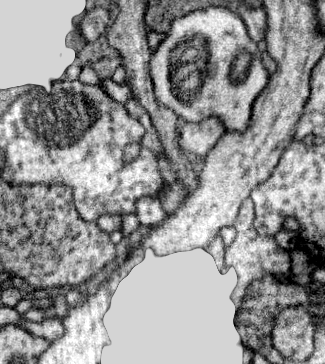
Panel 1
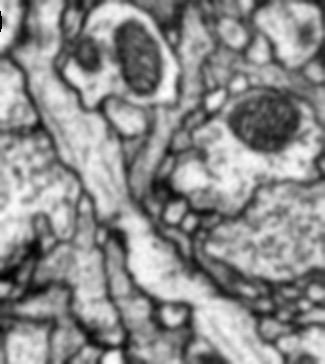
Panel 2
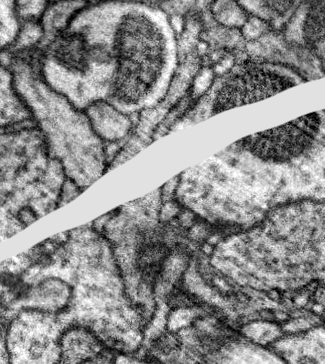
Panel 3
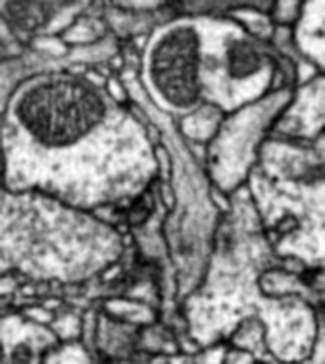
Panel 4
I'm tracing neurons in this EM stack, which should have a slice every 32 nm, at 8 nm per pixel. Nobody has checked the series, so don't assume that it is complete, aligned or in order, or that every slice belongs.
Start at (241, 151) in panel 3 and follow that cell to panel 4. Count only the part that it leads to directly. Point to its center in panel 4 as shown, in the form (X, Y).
(64, 132)

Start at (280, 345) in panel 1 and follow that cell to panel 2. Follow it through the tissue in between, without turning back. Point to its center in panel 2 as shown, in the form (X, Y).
(27, 344)

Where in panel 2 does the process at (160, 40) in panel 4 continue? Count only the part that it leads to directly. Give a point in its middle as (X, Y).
(98, 67)

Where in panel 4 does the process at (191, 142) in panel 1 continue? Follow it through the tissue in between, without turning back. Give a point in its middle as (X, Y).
(200, 126)

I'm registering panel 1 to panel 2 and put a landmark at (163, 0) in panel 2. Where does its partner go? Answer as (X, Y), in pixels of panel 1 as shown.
(160, 1)

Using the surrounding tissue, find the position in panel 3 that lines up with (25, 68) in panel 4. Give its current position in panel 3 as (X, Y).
(284, 51)

